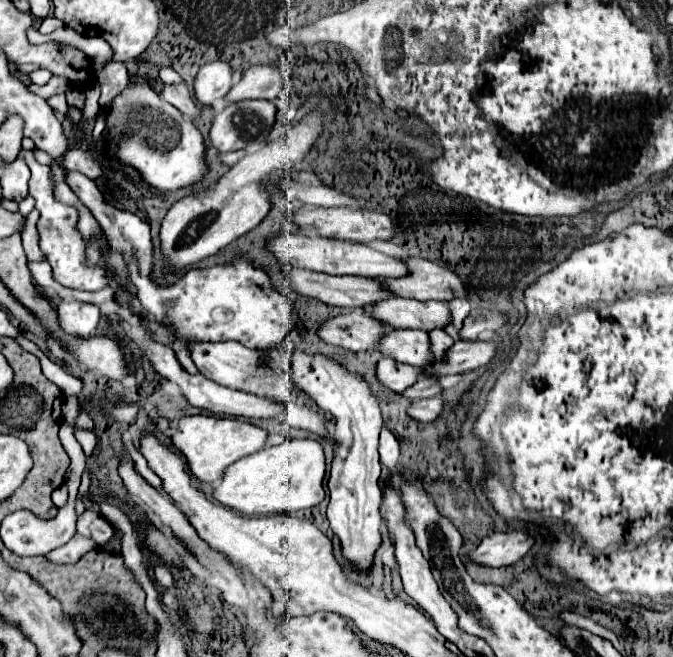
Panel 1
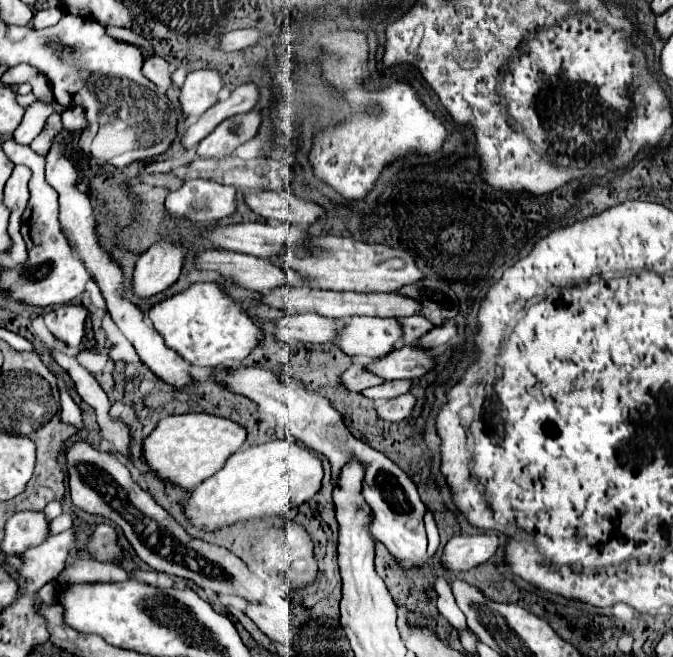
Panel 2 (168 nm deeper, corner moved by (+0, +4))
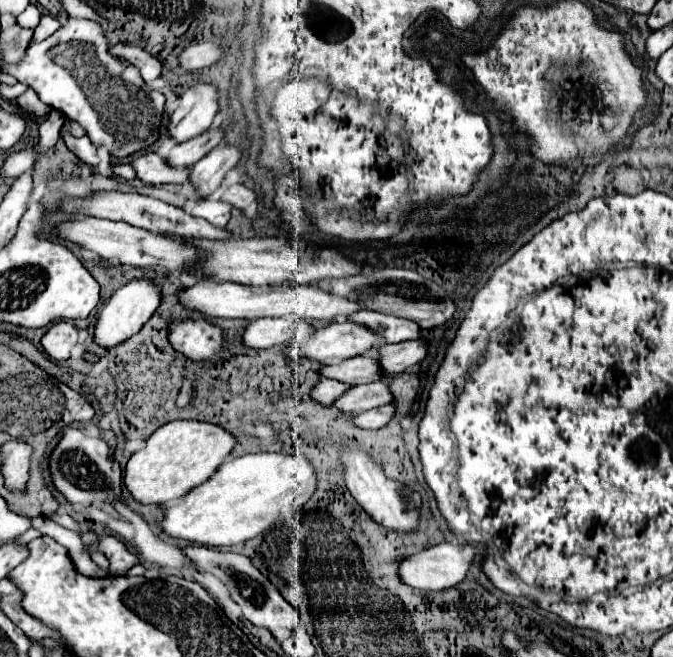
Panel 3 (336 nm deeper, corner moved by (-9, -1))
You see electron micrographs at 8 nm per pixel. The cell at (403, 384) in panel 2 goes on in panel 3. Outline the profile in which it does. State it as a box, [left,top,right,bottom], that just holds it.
[333,383,393,413]

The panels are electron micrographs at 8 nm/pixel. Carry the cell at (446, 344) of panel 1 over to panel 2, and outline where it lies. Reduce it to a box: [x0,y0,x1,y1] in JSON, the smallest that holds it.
[396,314,432,346]

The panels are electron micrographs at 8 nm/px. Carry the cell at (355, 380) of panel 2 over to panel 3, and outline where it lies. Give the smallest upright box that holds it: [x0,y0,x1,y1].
[311,379,351,405]

